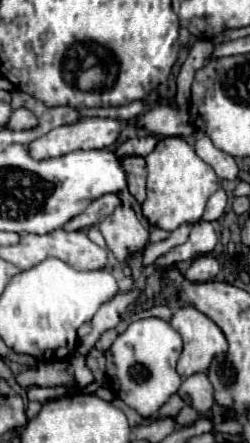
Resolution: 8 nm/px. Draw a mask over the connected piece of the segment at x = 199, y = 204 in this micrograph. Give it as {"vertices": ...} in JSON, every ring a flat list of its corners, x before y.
{"vertices":[[181,137,159,139,147,159,147,199,143,201,143,215,159,229,173,231,183,223,197,223,205,211,207,199,217,191,219,179,211,165,207,165,191,145]]}

